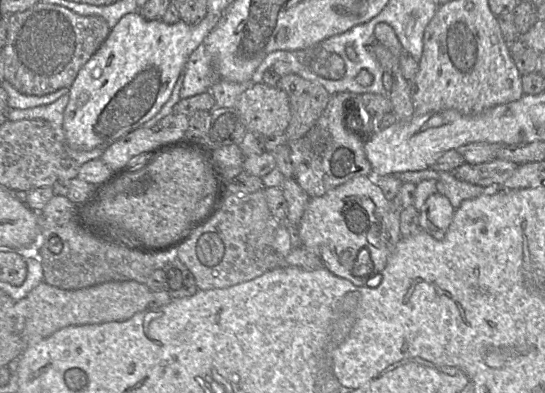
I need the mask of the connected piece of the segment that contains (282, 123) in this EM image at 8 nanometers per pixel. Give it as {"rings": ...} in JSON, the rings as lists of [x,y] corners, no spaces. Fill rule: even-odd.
{"rings":[[[254,82],[237,99],[235,108],[240,112],[246,129],[268,137],[285,133],[291,121],[289,96],[279,87]]]}

